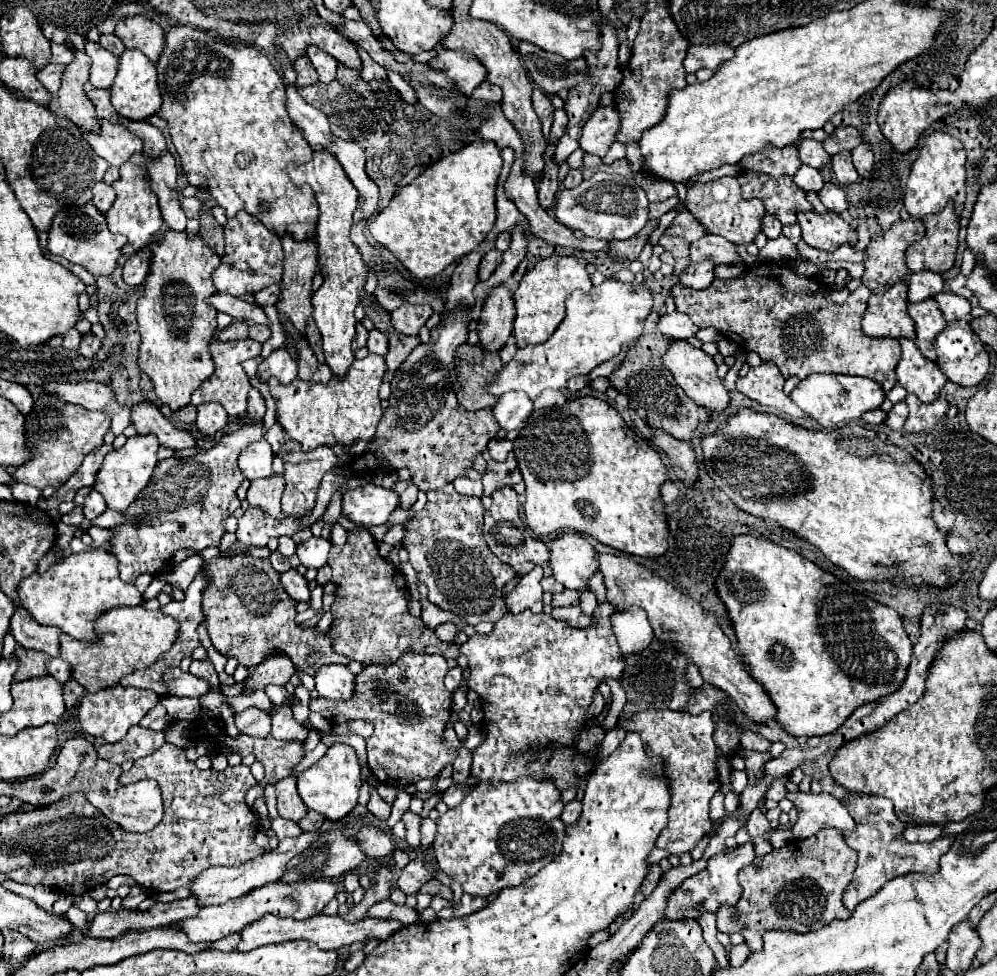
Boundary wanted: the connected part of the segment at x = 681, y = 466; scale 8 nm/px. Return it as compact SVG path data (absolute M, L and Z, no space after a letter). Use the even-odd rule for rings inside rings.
M652 429L650 441L666 453L676 477L682 483L692 485L698 479L698 463L690 443L680 443L678 439L672 439L672 435L664 435L664 431L656 431L656 429Z

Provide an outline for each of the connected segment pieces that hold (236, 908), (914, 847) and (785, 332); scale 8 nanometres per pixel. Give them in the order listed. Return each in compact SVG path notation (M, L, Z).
M314 879L314 881L304 881L304 883L284 883L284 881L276 881L276 883L268 883L260 889L250 891L248 895L240 897L240 899L232 899L228 903L222 905L212 905L212 907L204 907L196 917L190 919L182 919L176 925L180 925L188 939L198 943L198 941L218 941L234 931L244 929L246 925L250 925L252 921L272 913L278 917L294 917L294 919L308 919L312 915L322 913L322 909L326 907L326 903L330 899L334 899L336 895L336 885L330 881L322 881L322 879Z
M848 791L848 797L842 799L846 809L850 811L852 819L856 821L856 829L848 835L844 835L844 841L848 847L852 847L858 853L858 867L854 871L852 883L844 891L844 907L848 911L854 911L854 907L868 897L876 895L880 887L884 887L886 881L906 875L906 873L936 873L938 871L938 861L940 857L950 849L954 843L956 835L946 835L940 837L932 843L908 843L902 833L904 833L904 823L896 817L894 805L890 799L884 799L880 795L870 795L870 793L858 793L858 791Z
M756 263L740 277L714 279L712 285L702 291L694 291L678 283L672 287L672 293L676 309L686 313L698 327L714 327L718 333L744 347L746 351L756 351L762 361L774 361L786 379L806 379L812 373L844 373L876 379L884 391L890 391L896 383L894 369L902 355L898 339L868 339L860 327L860 319L856 319L854 313L844 313L840 305L828 299L832 285L826 285L816 277L798 275L784 263Z

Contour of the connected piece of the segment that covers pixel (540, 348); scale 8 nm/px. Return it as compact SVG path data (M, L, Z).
M616 279L592 287L590 293L574 291L566 299L566 317L552 337L538 345L528 345L502 365L502 371L484 387L484 391L500 397L506 391L522 391L536 399L544 389L564 389L566 381L574 375L588 375L596 365L616 357L620 347L632 343L642 335L644 321L652 309L650 289L642 283L632 287Z

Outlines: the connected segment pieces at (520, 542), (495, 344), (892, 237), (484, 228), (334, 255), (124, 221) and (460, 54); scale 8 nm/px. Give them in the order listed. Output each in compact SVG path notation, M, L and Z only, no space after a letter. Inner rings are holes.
M502 487L492 493L492 507L484 513L484 539L490 551L504 563L516 569L516 573L524 575L532 571L536 565L544 569L544 575L550 575L548 567L548 547L534 537L534 533L522 523L518 513L518 495L512 487Z
M506 283L496 285L482 307L482 315L478 323L480 343L490 351L498 351L500 347L504 347L508 337L512 335L514 315L516 315L516 307L514 307L512 291L508 289Z
M912 217L892 223L892 227L888 231L884 231L882 235L872 235L870 245L866 249L866 261L864 261L864 267L866 267L866 271L862 275L864 285L870 287L874 293L878 293L878 291L884 291L884 287L888 283L900 281L908 273L906 249L908 249L908 245L912 245L914 241L920 241L922 237L924 237L924 223L918 219L912 219Z
M476 139L464 145L460 151L438 159L436 163L426 167L426 171L422 171L412 183L398 189L398 193L390 199L388 207L382 209L370 221L368 231L380 245L384 245L396 255L414 277L418 279L434 277L450 263L454 263L458 257L474 251L480 245L480 241L492 231L496 219L494 193L500 169L502 169L502 159L496 143Z
M314 149L314 155L308 163L300 163L294 169L288 169L292 183L310 185L318 203L318 223L316 223L316 243L318 243L318 267L324 277L324 283L312 295L312 319L322 335L322 347L326 355L326 363L334 375L344 377L348 365L354 361L350 343L356 333L354 309L360 303L360 289L366 283L368 265L362 261L358 247L350 241L352 215L358 207L358 191L352 187L348 175L340 167L340 161L326 153L324 149Z
M130 161L124 163L124 167L120 167L120 179L112 185L114 191L116 191L116 201L104 213L104 217L108 221L108 229L128 237L126 245L122 247L124 255L134 255L138 249L146 247L154 239L154 233L158 233L160 227L164 225L164 219L162 219L162 213L160 213L160 207L158 207L158 199L152 193L144 175L146 175L144 167L134 165Z
M442 47L438 49L436 57L428 63L430 67L436 67L436 71L444 71L456 83L456 87L460 87L464 95L472 95L472 91L486 77L486 69L474 59L470 51L464 51L464 49L454 51L454 49Z

